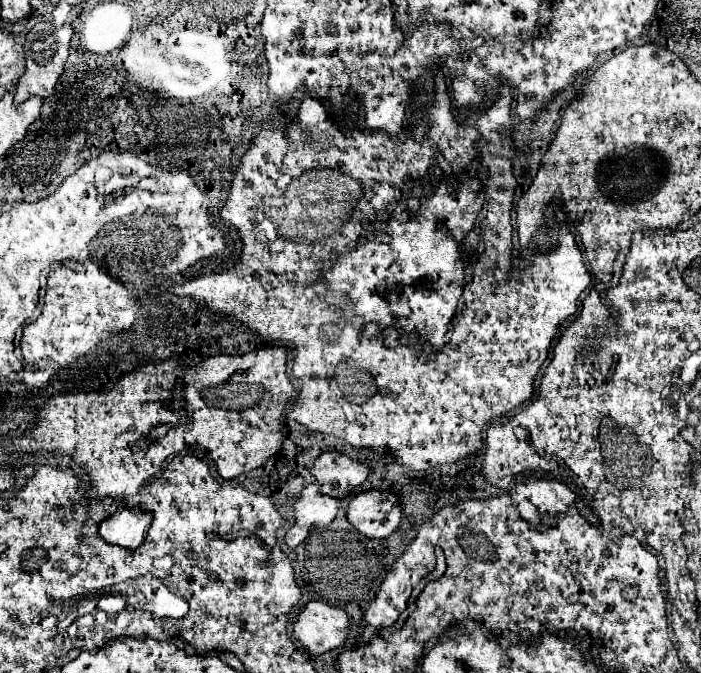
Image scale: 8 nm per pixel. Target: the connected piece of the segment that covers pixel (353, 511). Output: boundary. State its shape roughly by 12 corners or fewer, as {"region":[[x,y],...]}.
{"region":[[364,491],[348,521],[366,537],[398,529],[402,505],[392,491]]}

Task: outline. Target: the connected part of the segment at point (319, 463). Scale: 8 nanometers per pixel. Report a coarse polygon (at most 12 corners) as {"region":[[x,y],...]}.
{"region":[[322,453],[312,475],[320,491],[344,499],[368,479],[364,463]]}

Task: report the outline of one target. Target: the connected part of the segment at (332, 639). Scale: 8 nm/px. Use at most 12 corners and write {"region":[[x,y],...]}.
{"region":[[310,601],[294,625],[316,655],[344,645],[350,617]]}

